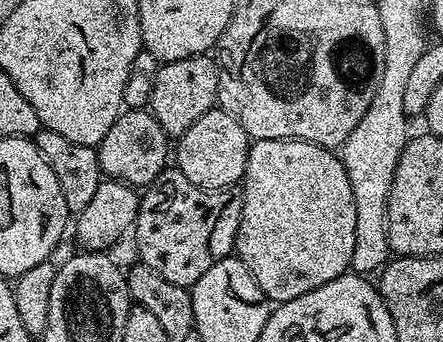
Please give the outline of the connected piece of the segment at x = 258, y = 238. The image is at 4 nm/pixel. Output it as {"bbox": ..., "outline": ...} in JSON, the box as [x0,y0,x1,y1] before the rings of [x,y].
{"bbox":[235,138,357,304],"outline":[[[258,138],[250,145],[247,168],[240,191],[243,200],[243,212],[239,220],[235,254],[247,268],[247,272],[251,272],[251,276],[255,276],[255,284],[259,284],[259,288],[263,288],[263,292],[270,303],[280,304],[287,300],[295,300],[295,296],[303,296],[307,292],[335,280],[350,269],[355,252],[355,228],[357,227],[355,196],[351,196],[351,180],[347,180],[347,172],[343,168],[340,157],[330,147],[311,144],[294,138]]]}

